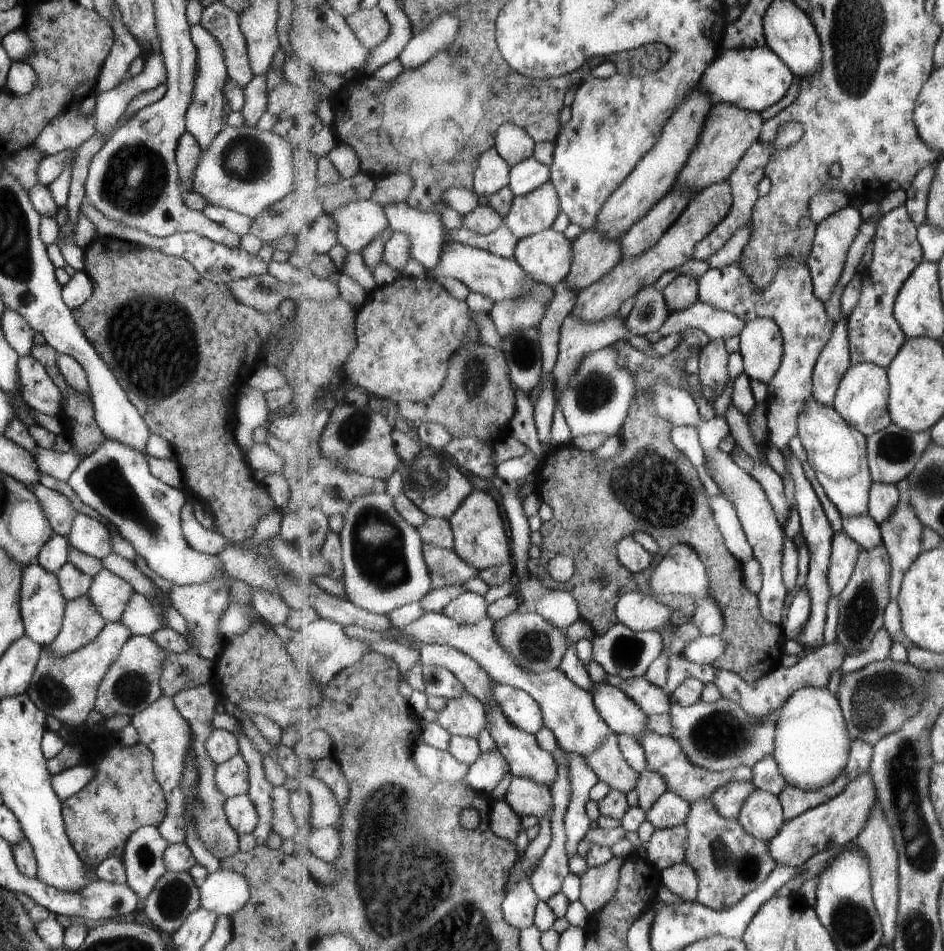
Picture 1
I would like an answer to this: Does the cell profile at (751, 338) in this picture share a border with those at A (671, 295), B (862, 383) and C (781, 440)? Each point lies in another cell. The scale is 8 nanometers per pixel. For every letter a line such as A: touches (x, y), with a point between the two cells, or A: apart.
A: apart
B: apart
C: touches (782, 337)

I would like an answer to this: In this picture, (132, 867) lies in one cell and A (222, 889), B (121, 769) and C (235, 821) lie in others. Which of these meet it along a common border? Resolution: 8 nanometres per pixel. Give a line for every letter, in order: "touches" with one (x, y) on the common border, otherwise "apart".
A: apart
B: touches (131, 832)
C: apart

